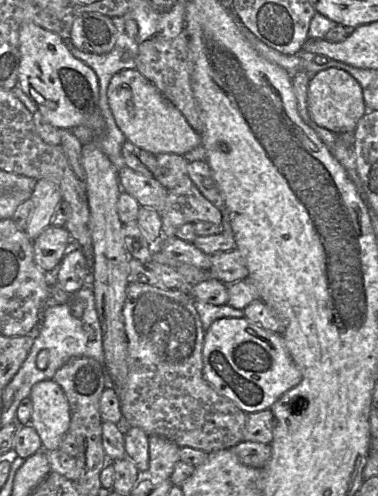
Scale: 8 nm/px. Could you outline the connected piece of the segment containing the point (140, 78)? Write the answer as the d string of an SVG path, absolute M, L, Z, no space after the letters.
M123 69L114 74L107 89L107 97L118 128L135 146L154 155L172 153L183 156L201 145L200 134L194 131L181 112L137 69Z

